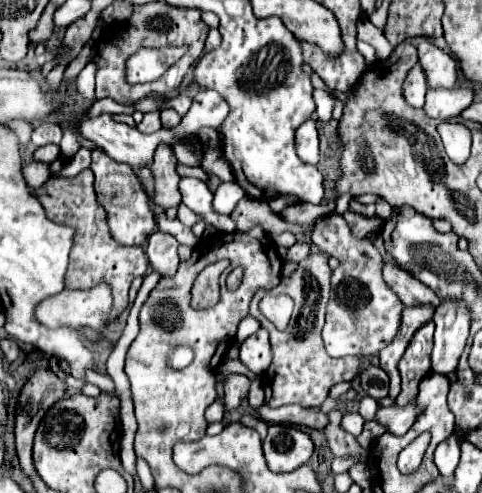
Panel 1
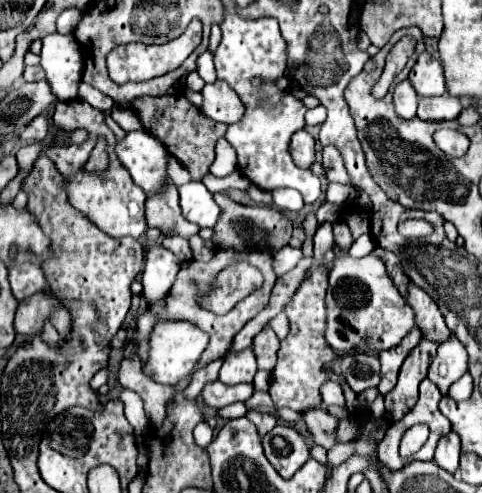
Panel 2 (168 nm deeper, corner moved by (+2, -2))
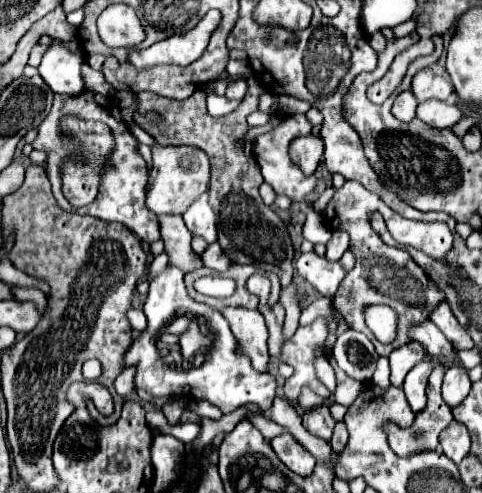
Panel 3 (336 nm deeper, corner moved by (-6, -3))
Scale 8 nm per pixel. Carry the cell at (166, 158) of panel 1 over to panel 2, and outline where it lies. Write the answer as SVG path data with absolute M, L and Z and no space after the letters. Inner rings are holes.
M166 187L162 195L154 195L146 201L146 221L148 227L156 227L162 231L162 235L180 235L184 239L192 237L198 233L200 227L194 223L188 223L178 205L178 189L176 187Z

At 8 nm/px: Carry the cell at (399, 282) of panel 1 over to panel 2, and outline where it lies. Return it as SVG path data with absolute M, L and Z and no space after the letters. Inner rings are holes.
M410 283L406 303L414 309L416 323L420 327L424 339L432 339L436 343L442 343L444 339L448 339L450 329L446 327L444 317L442 317L438 305L428 297L426 291L422 291L420 287L416 287L414 283Z

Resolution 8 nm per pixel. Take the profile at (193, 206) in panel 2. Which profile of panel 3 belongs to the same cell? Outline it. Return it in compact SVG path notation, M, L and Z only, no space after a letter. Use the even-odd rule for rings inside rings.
M208 192L200 194L182 216L190 232L206 238L206 242L216 242L218 224L216 224L216 214L208 204Z

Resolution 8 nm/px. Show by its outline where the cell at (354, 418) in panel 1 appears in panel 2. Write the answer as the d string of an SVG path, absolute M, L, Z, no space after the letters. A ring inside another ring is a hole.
M328 381L328 383L324 383L324 387L320 387L320 395L322 395L322 399L326 399L324 403L326 405L344 405L344 395L342 395L342 387L338 385L338 383L332 383L332 381Z

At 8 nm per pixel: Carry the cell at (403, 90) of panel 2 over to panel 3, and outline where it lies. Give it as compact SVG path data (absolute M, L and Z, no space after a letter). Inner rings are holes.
M406 90L396 96L394 106L392 106L392 114L402 122L410 122L416 116L416 108L418 108L416 96L412 96L412 92Z

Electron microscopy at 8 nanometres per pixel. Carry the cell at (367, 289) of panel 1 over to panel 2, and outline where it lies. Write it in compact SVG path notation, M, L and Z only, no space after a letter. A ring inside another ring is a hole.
M334 247L336 259L334 269L330 271L330 285L326 291L326 307L328 307L328 327L326 341L330 347L338 349L342 355L350 353L374 353L382 349L396 347L412 327L416 327L414 311L400 297L392 279L386 273L384 263L366 255L362 259L342 257L346 251Z

